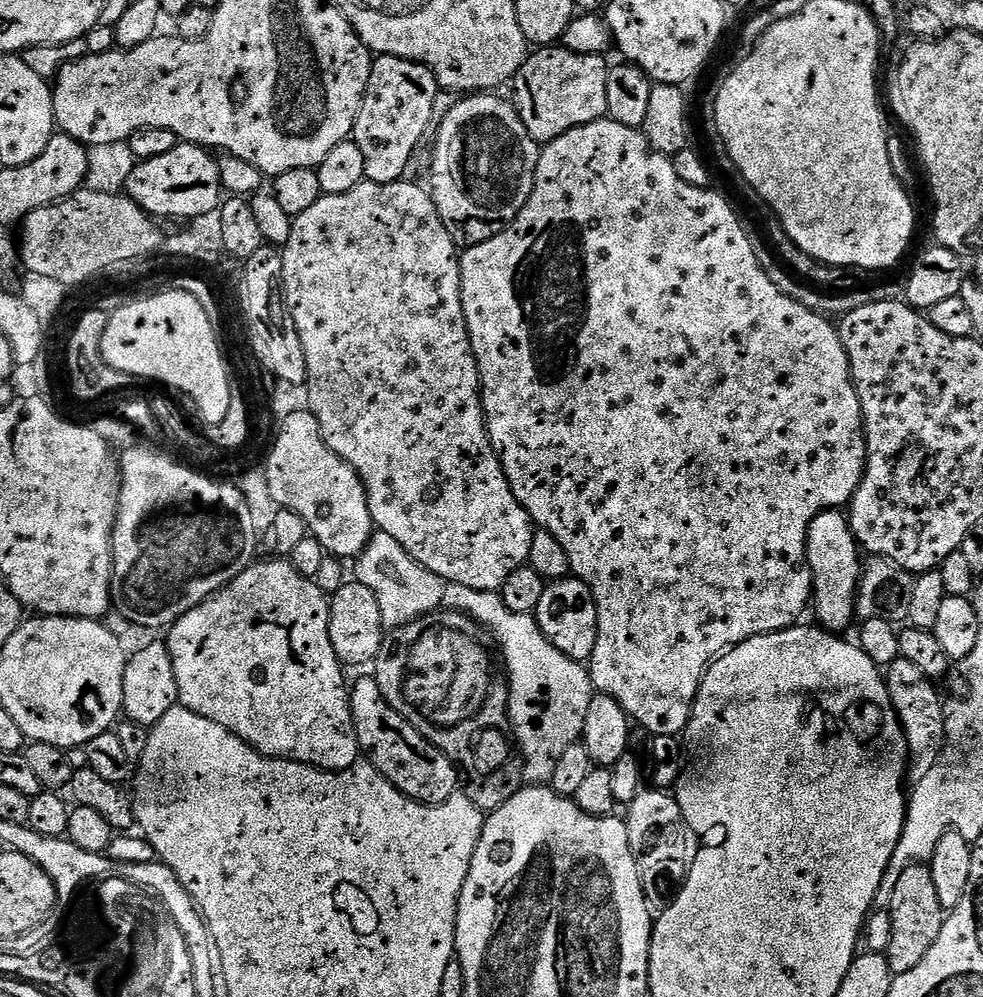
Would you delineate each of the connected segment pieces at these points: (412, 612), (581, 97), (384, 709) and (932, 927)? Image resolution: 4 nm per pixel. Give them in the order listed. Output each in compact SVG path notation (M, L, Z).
M373 531L370 542L355 557L354 564L355 583L366 586L366 590L371 590L374 598L378 598L378 610L382 610L385 629L406 626L418 617L425 616L427 612L437 611L443 605L440 603L444 600L444 588L446 589L444 579L426 570L426 566L414 562L414 558L410 558L410 554L402 550L402 545L395 538L390 538L390 534Z
M544 46L533 51L515 74L516 113L538 142L547 142L583 124L605 119L606 74L609 65L597 54L583 56L563 46Z
M375 675L353 679L348 697L361 753L399 792L422 804L441 804L457 795L458 773L450 758L388 705Z
M917 862L909 868L899 869L896 885L892 888L892 897L886 905L889 918L892 919L890 946L886 953L888 965L893 974L914 970L922 958L934 946L938 934L946 919L946 910L938 902L938 889L934 887L931 867Z

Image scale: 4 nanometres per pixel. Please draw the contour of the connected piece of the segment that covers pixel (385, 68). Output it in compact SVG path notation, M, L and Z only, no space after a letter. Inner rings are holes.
M377 55L373 59L370 82L362 98L362 110L358 110L350 137L358 150L362 150L362 159L366 161L365 180L395 184L405 179L404 171L411 166L412 155L432 124L436 92L436 79L425 64L397 56Z

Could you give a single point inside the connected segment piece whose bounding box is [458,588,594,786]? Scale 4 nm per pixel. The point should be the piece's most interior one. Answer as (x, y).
(548, 694)

